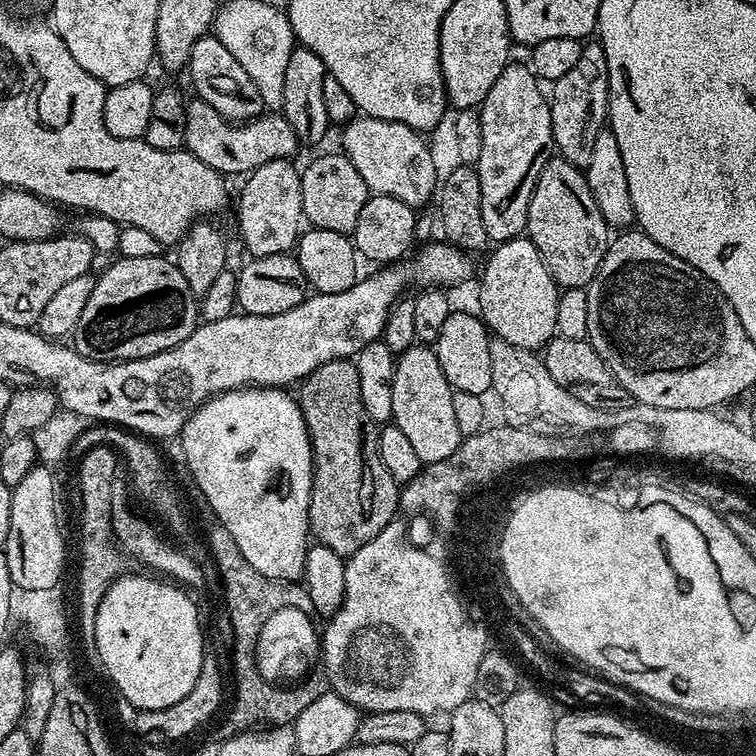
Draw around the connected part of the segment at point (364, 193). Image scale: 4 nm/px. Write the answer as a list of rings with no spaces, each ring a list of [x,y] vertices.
[[[339,151],[336,152],[329,156],[320,156],[308,165],[303,165],[300,173],[303,219],[313,228],[334,230],[348,236],[354,226],[358,226],[358,214],[362,206],[366,206],[370,193],[366,182],[362,182],[362,174],[354,170],[354,162],[350,162]]]

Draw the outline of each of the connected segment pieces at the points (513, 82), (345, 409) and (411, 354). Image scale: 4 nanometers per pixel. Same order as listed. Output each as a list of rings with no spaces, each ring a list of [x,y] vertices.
[[[510,62],[498,74],[498,82],[490,86],[490,94],[480,103],[479,114],[482,122],[482,154],[475,164],[478,182],[482,186],[482,223],[486,225],[489,241],[503,242],[521,235],[528,226],[530,194],[542,174],[542,166],[554,155],[552,143],[552,105],[542,89],[541,81],[527,63]]]
[[[351,359],[335,360],[318,366],[318,370],[314,370],[310,375],[304,377],[299,388],[298,403],[308,427],[308,437],[312,440],[312,493],[310,494],[308,527],[311,535],[319,543],[325,544],[330,550],[334,550],[334,554],[347,558],[358,550],[362,550],[362,546],[366,546],[366,542],[370,542],[370,538],[374,538],[380,533],[391,520],[397,519],[400,508],[401,485],[397,484],[394,478],[390,478],[390,470],[386,470],[386,466],[382,466],[382,458],[378,454],[378,438],[380,437],[378,425],[370,418],[370,414],[366,414],[366,406],[362,406],[362,393],[358,387],[358,370]]]
[[[413,346],[397,355],[392,420],[414,445],[421,465],[442,462],[442,458],[450,458],[450,454],[458,450],[462,437],[454,418],[453,391],[431,347]]]

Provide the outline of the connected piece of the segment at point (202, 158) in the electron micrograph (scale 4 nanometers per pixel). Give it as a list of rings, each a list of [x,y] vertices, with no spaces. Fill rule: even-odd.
[[[192,98],[184,106],[184,148],[192,152],[198,162],[206,162],[206,166],[215,172],[251,174],[263,163],[295,157],[298,141],[290,122],[283,115],[261,114],[252,120],[236,123],[222,118],[210,102]]]

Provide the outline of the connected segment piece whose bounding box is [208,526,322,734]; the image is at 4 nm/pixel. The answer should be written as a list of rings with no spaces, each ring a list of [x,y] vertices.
[[[213,526],[208,532],[208,548],[212,551],[212,560],[220,571],[220,580],[224,583],[224,600],[228,603],[228,624],[232,627],[232,636],[236,645],[232,648],[232,668],[236,671],[236,701],[228,712],[225,722],[225,733],[235,734],[255,729],[257,726],[291,726],[296,723],[298,714],[302,714],[305,704],[314,702],[321,694],[318,686],[311,678],[291,686],[272,683],[259,673],[256,665],[255,646],[263,623],[284,607],[312,612],[312,603],[307,587],[300,582],[271,580],[266,574],[258,574],[250,562],[246,562],[242,550],[238,550],[238,542],[230,538],[230,530]]]

